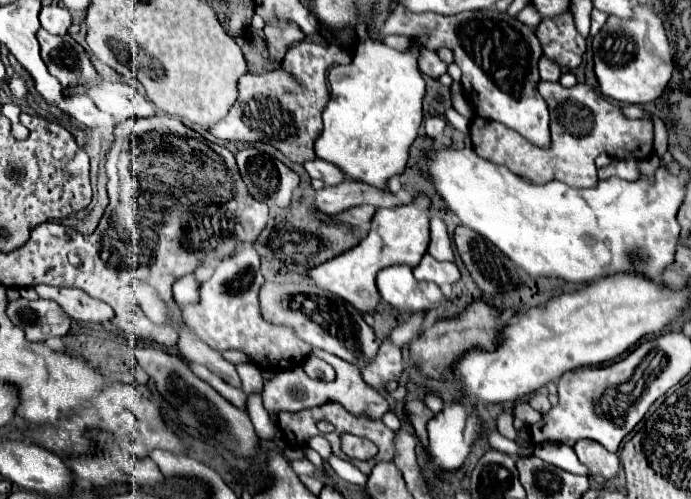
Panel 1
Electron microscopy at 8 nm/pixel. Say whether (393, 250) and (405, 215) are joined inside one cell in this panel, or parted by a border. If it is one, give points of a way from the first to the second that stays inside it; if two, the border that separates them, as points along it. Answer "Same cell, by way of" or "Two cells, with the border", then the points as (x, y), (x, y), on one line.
Same cell, by way of (404, 233)

